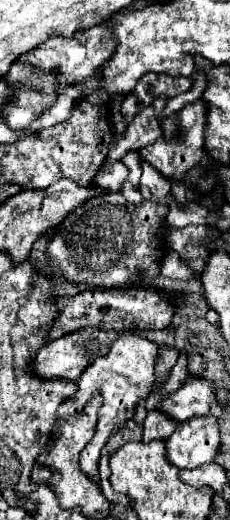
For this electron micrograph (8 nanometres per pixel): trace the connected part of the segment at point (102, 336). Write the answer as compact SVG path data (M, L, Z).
M84 328L84 330L76 330L72 334L66 334L58 340L48 342L46 346L40 348L38 358L36 358L36 374L40 378L70 378L70 380L80 380L80 374L98 358L104 356L110 348L110 344L116 340L116 332L108 332L108 330L94 330L94 328Z

